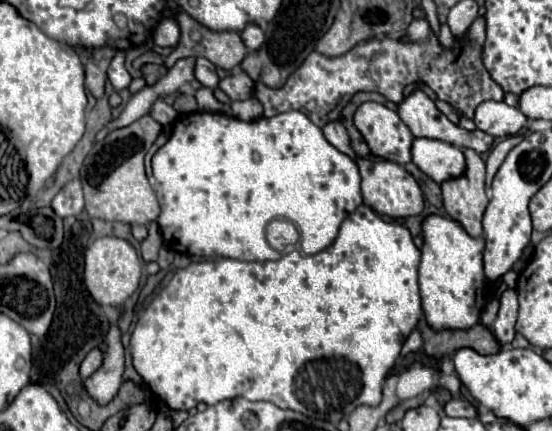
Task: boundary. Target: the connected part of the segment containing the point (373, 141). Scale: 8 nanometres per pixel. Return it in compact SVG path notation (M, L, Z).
M363 102L355 110L355 126L373 154L397 164L411 162L413 134L395 110L379 102Z

